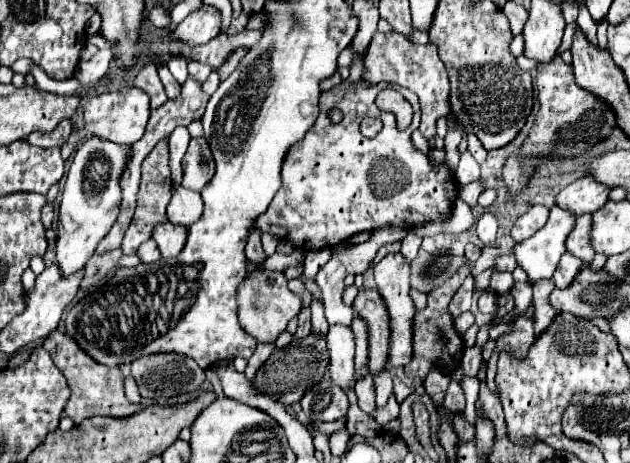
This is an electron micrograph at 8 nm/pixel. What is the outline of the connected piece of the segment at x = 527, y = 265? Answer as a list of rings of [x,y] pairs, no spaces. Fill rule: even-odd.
[[[554,205],[550,209],[548,223],[530,239],[518,243],[514,247],[514,255],[518,259],[518,265],[528,273],[530,283],[552,277],[564,249],[564,239],[568,233],[572,233],[572,225],[576,223],[576,217],[568,213],[568,209],[560,209]]]

